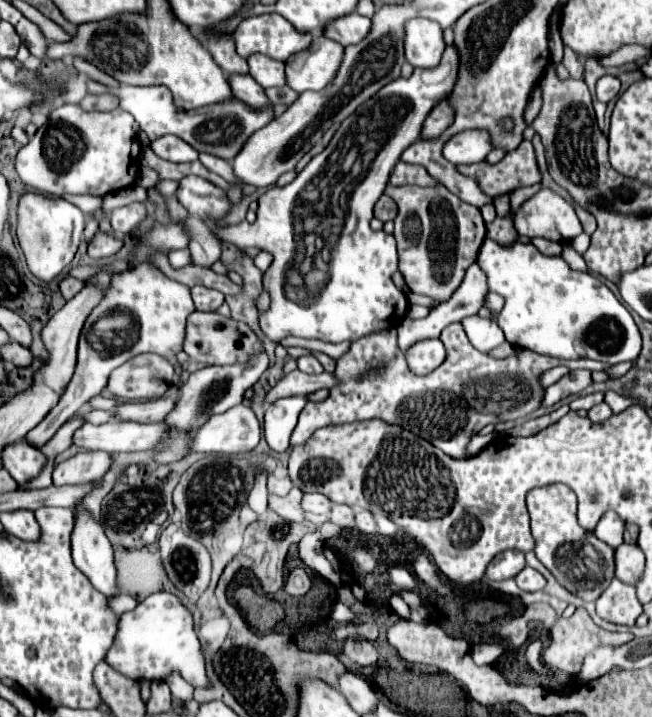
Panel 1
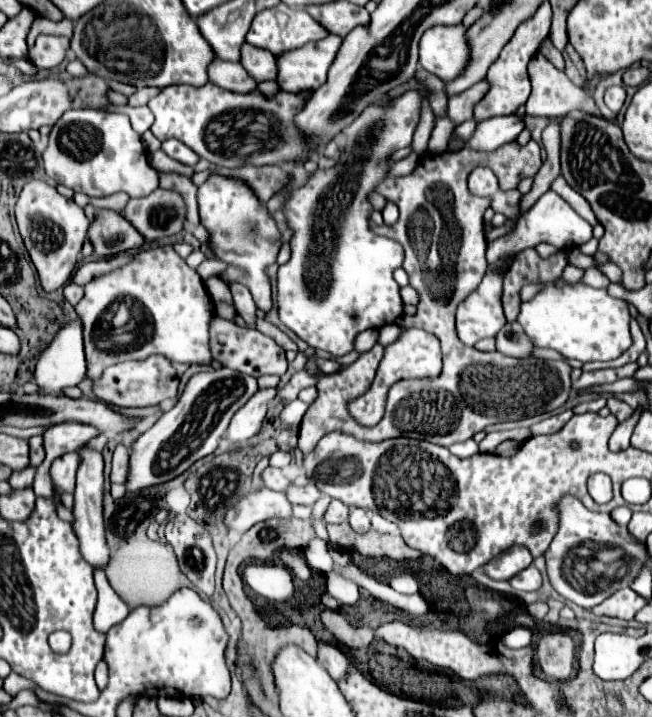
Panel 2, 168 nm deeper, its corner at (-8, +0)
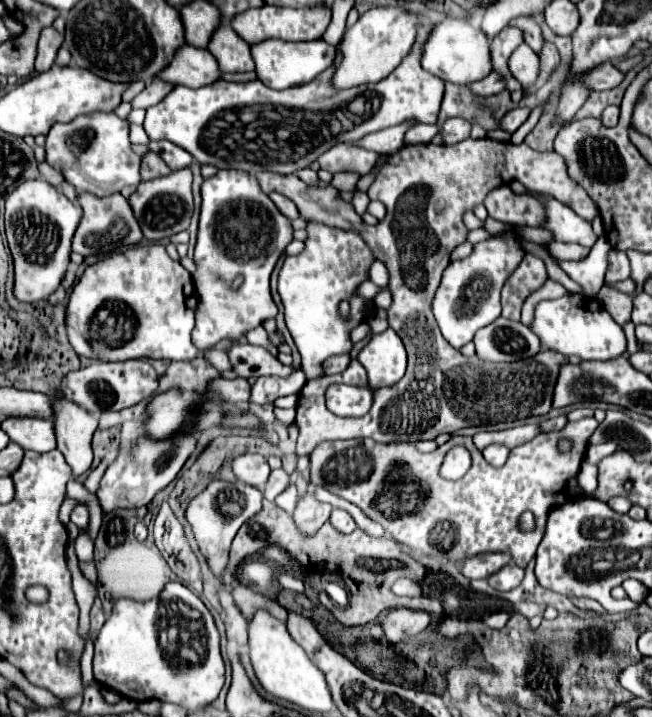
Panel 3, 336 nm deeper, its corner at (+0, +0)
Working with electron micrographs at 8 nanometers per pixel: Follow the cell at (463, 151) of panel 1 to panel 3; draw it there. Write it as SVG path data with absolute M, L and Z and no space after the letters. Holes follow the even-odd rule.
M516 107L510 113L506 113L506 117L500 123L500 129L508 131L508 133L514 133L528 119L528 115L530 115L528 107Z

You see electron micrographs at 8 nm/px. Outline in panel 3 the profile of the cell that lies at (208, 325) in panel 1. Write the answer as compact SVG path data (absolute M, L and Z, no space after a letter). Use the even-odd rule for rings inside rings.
M234 343L228 355L232 361L232 369L244 379L262 377L262 375L288 377L290 373L294 373L292 365L282 365L266 349L250 345L250 343Z

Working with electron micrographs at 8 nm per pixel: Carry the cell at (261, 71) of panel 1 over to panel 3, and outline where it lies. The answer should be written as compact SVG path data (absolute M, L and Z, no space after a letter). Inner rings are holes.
M222 25L214 37L210 37L208 51L216 57L218 67L226 73L254 71L254 61L250 55L250 45L230 29L230 25Z

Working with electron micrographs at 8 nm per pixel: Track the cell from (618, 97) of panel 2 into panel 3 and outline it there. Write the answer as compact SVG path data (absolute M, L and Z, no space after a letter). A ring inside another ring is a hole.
M610 105L610 107L606 107L604 113L602 113L602 123L604 123L606 127L614 127L614 125L618 123L618 117L620 117L620 109L614 107L614 105Z

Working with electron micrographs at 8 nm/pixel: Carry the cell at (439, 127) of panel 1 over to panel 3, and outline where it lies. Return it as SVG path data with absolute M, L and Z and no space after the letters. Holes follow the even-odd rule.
M492 71L488 77L484 77L482 81L476 81L476 83L472 83L470 87L472 87L472 91L474 91L476 95L490 97L490 95L496 95L496 93L504 91L504 89L506 89L506 81L502 79L502 75L500 75L500 73Z

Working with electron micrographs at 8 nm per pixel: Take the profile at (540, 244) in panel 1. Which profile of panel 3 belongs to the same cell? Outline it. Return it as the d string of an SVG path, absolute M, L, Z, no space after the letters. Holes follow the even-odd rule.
M528 253L502 289L502 317L510 321L520 321L522 303L530 293L534 293L534 289L540 289L546 279L548 275L544 261Z

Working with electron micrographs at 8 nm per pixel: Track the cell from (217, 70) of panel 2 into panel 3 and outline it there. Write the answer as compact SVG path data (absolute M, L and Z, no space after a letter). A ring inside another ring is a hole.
M182 45L178 53L174 53L174 61L158 75L162 81L170 81L176 85L202 87L220 79L220 67L216 59L208 53L208 49L194 49L194 45Z

